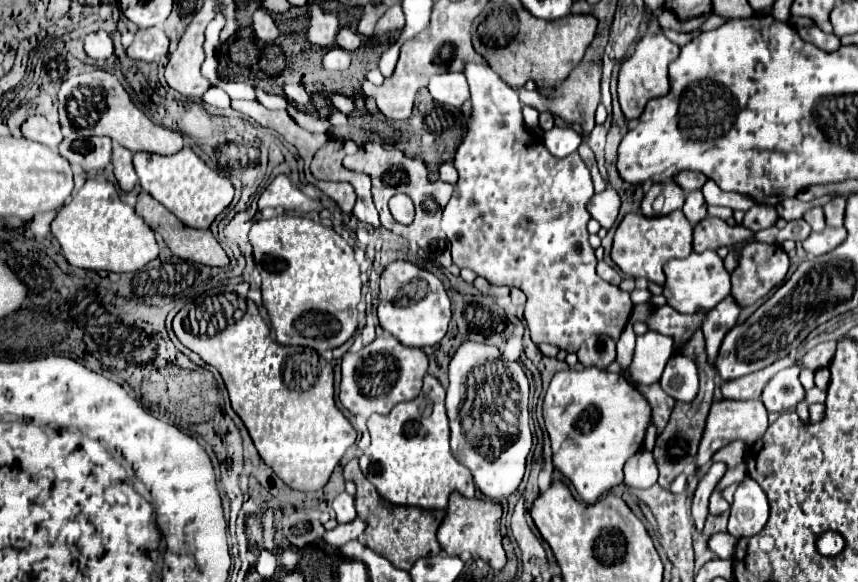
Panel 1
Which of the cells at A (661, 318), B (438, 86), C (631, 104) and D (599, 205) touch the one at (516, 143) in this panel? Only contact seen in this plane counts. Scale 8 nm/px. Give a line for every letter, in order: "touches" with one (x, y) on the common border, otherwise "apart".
A: touches (630, 314)
B: touches (468, 85)
C: apart
D: touches (587, 205)

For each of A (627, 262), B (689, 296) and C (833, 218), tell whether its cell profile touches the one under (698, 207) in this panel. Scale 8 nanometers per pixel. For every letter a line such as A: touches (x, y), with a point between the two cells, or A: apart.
A: touches (686, 218)
B: apart
C: apart

